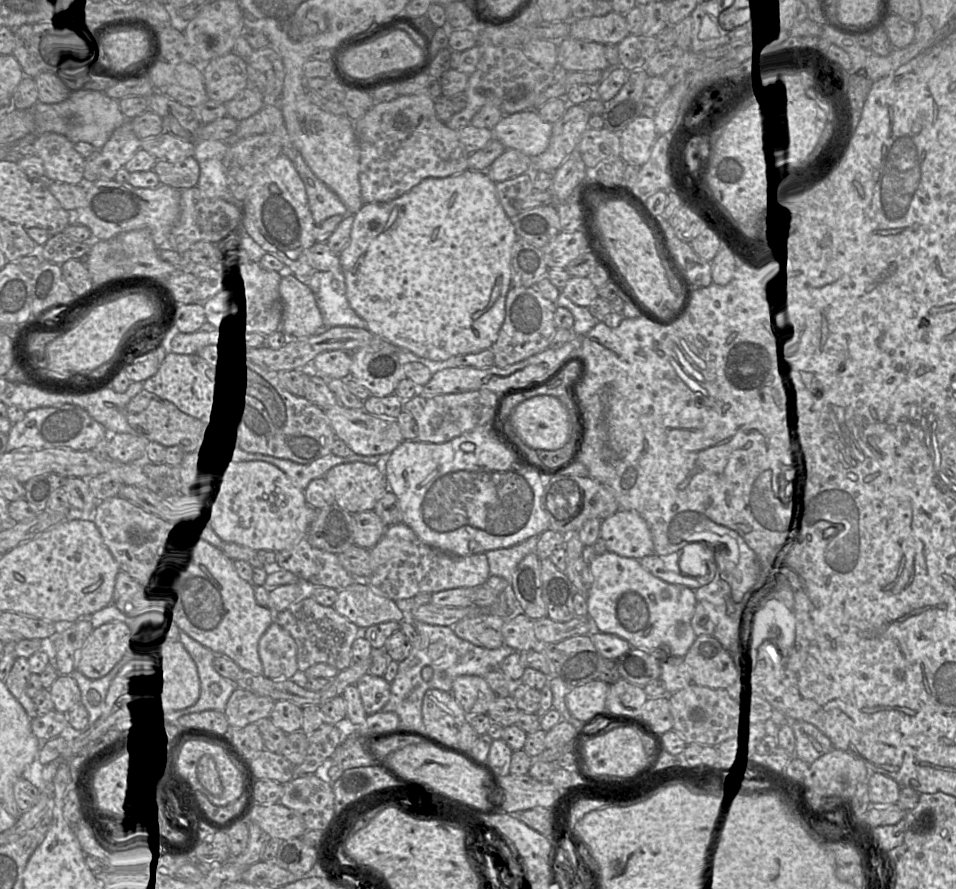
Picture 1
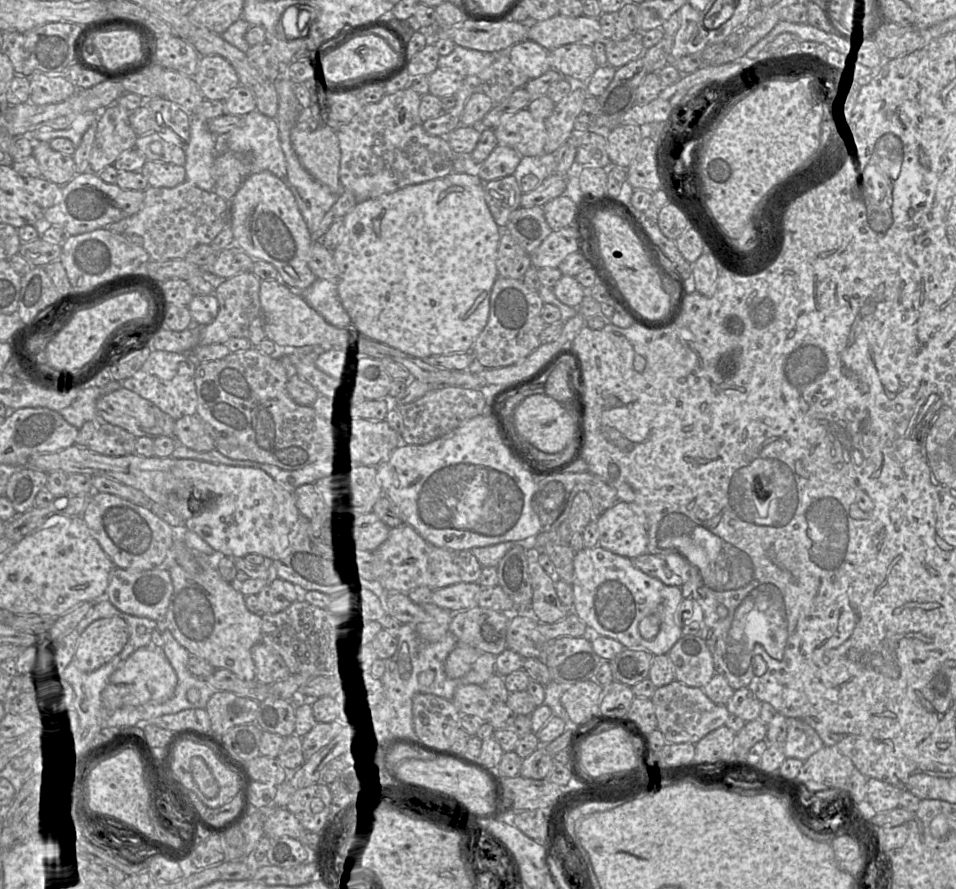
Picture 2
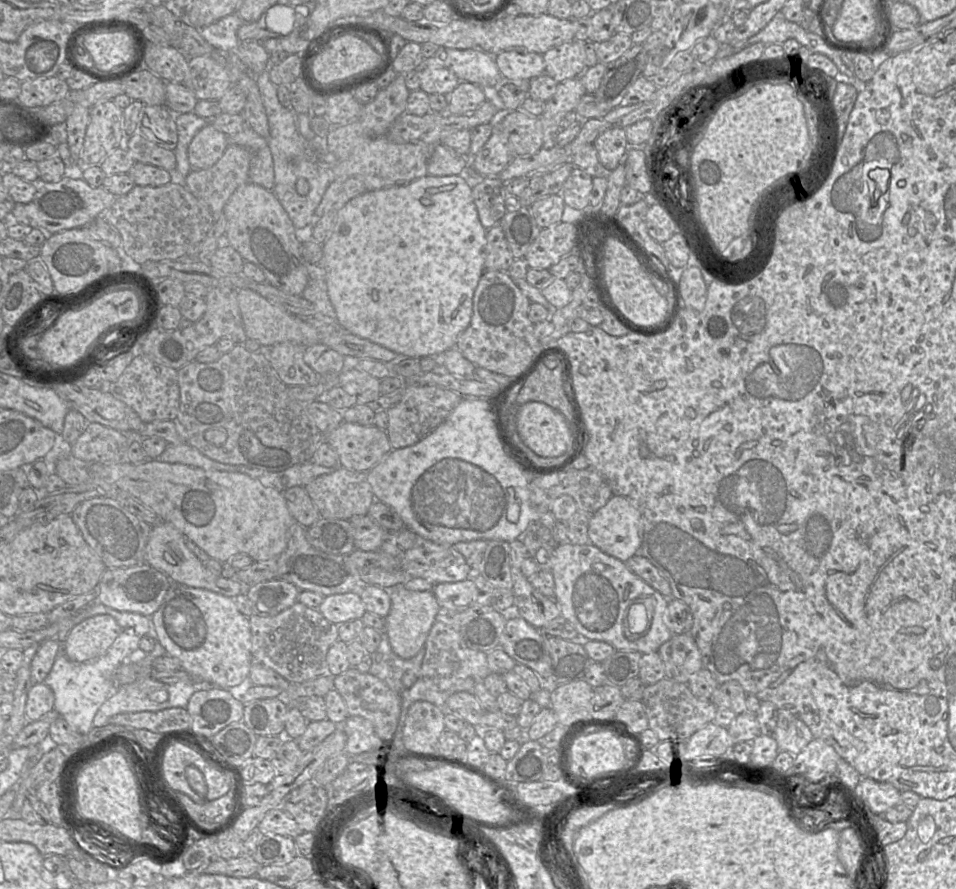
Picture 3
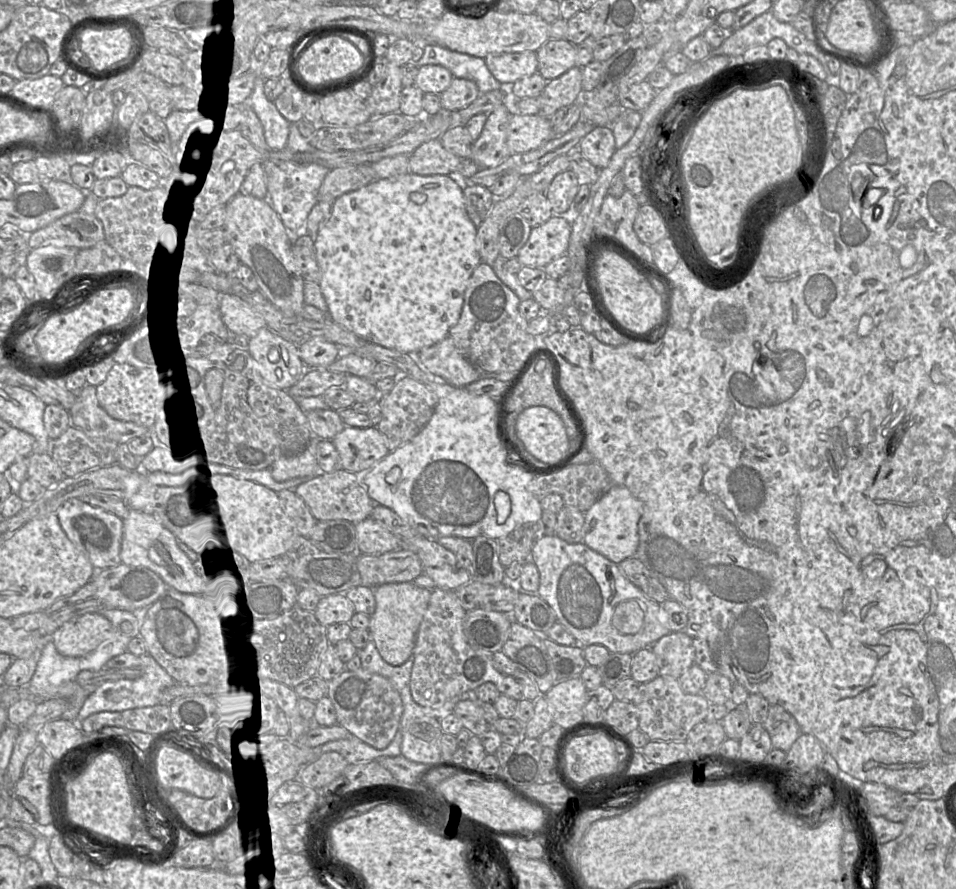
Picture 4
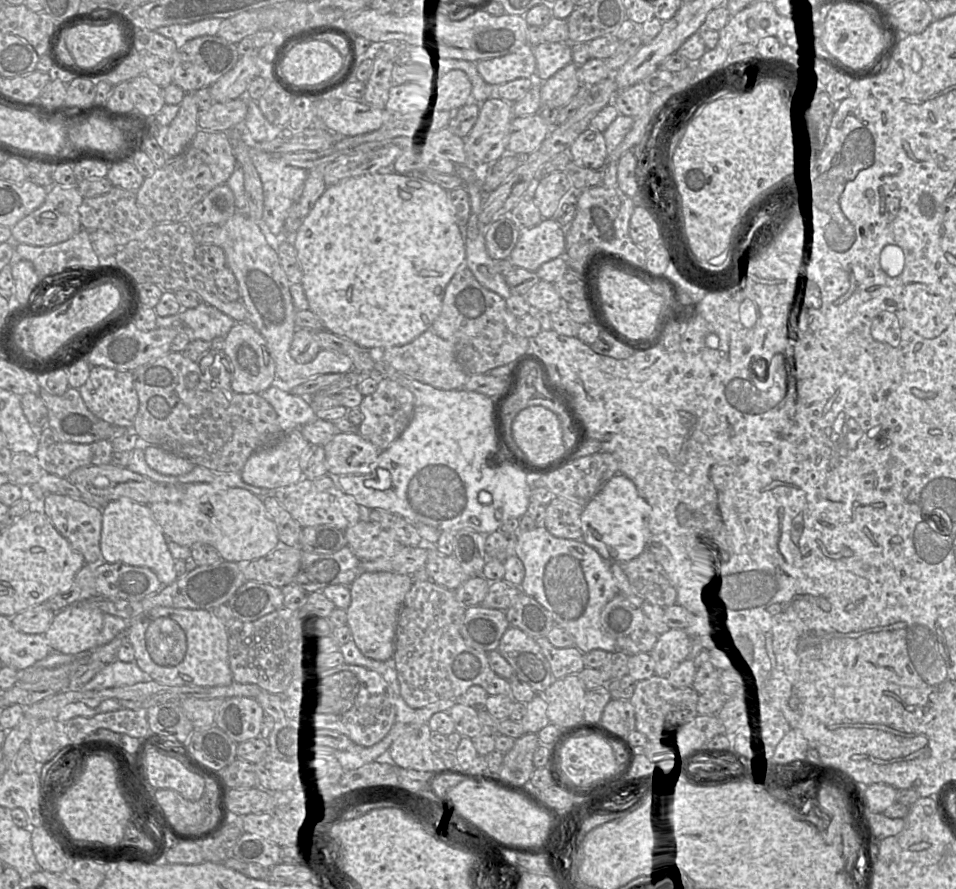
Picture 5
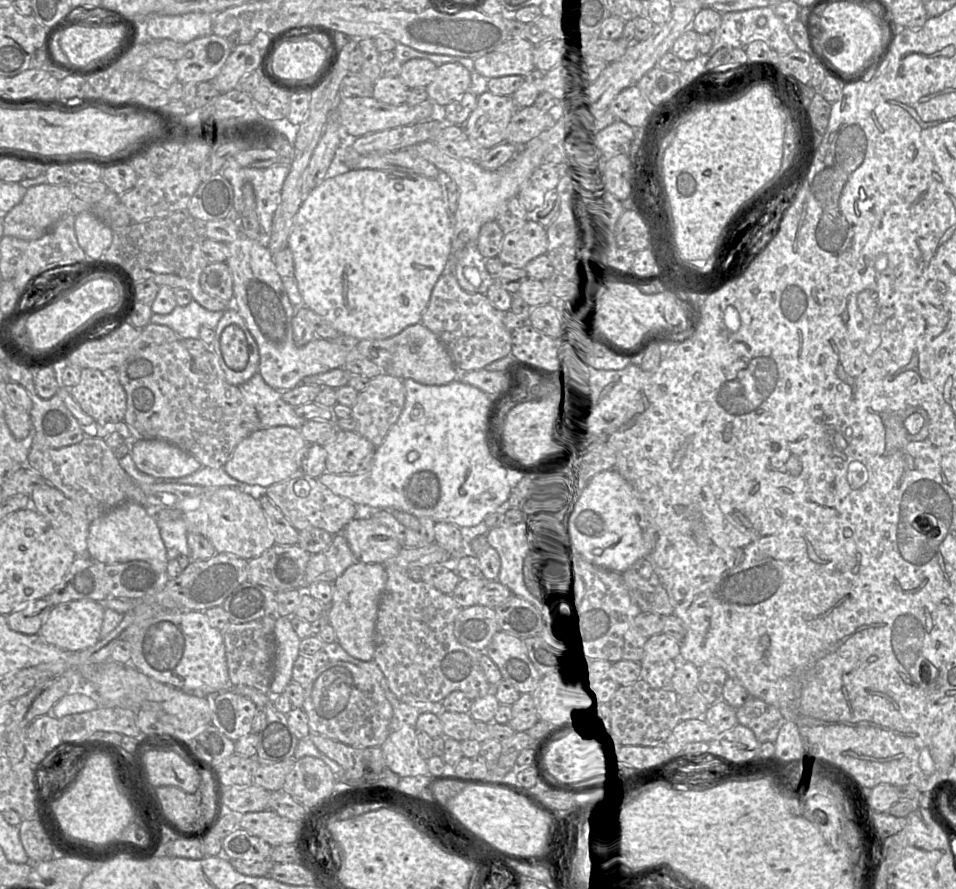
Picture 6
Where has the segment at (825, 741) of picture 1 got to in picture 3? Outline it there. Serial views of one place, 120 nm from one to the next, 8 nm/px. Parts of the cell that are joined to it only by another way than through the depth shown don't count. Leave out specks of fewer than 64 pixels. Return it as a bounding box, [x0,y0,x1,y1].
[773,709,813,755]

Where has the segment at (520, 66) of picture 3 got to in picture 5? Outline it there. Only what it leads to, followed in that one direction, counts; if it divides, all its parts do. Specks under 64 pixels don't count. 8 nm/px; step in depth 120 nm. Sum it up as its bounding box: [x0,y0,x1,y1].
[476,44,536,85]

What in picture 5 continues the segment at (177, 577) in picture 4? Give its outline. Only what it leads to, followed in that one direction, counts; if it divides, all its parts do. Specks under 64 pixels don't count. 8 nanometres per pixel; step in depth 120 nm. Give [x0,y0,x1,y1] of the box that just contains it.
[100,498,179,585]

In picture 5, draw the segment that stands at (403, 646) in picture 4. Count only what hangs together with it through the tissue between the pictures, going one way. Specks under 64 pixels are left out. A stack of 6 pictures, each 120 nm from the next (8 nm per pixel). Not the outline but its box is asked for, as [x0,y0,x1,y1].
[346,571,412,661]

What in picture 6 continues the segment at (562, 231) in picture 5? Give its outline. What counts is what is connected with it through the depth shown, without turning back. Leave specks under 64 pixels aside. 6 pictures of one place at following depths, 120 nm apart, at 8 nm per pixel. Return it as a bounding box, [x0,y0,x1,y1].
[498,220,547,269]

